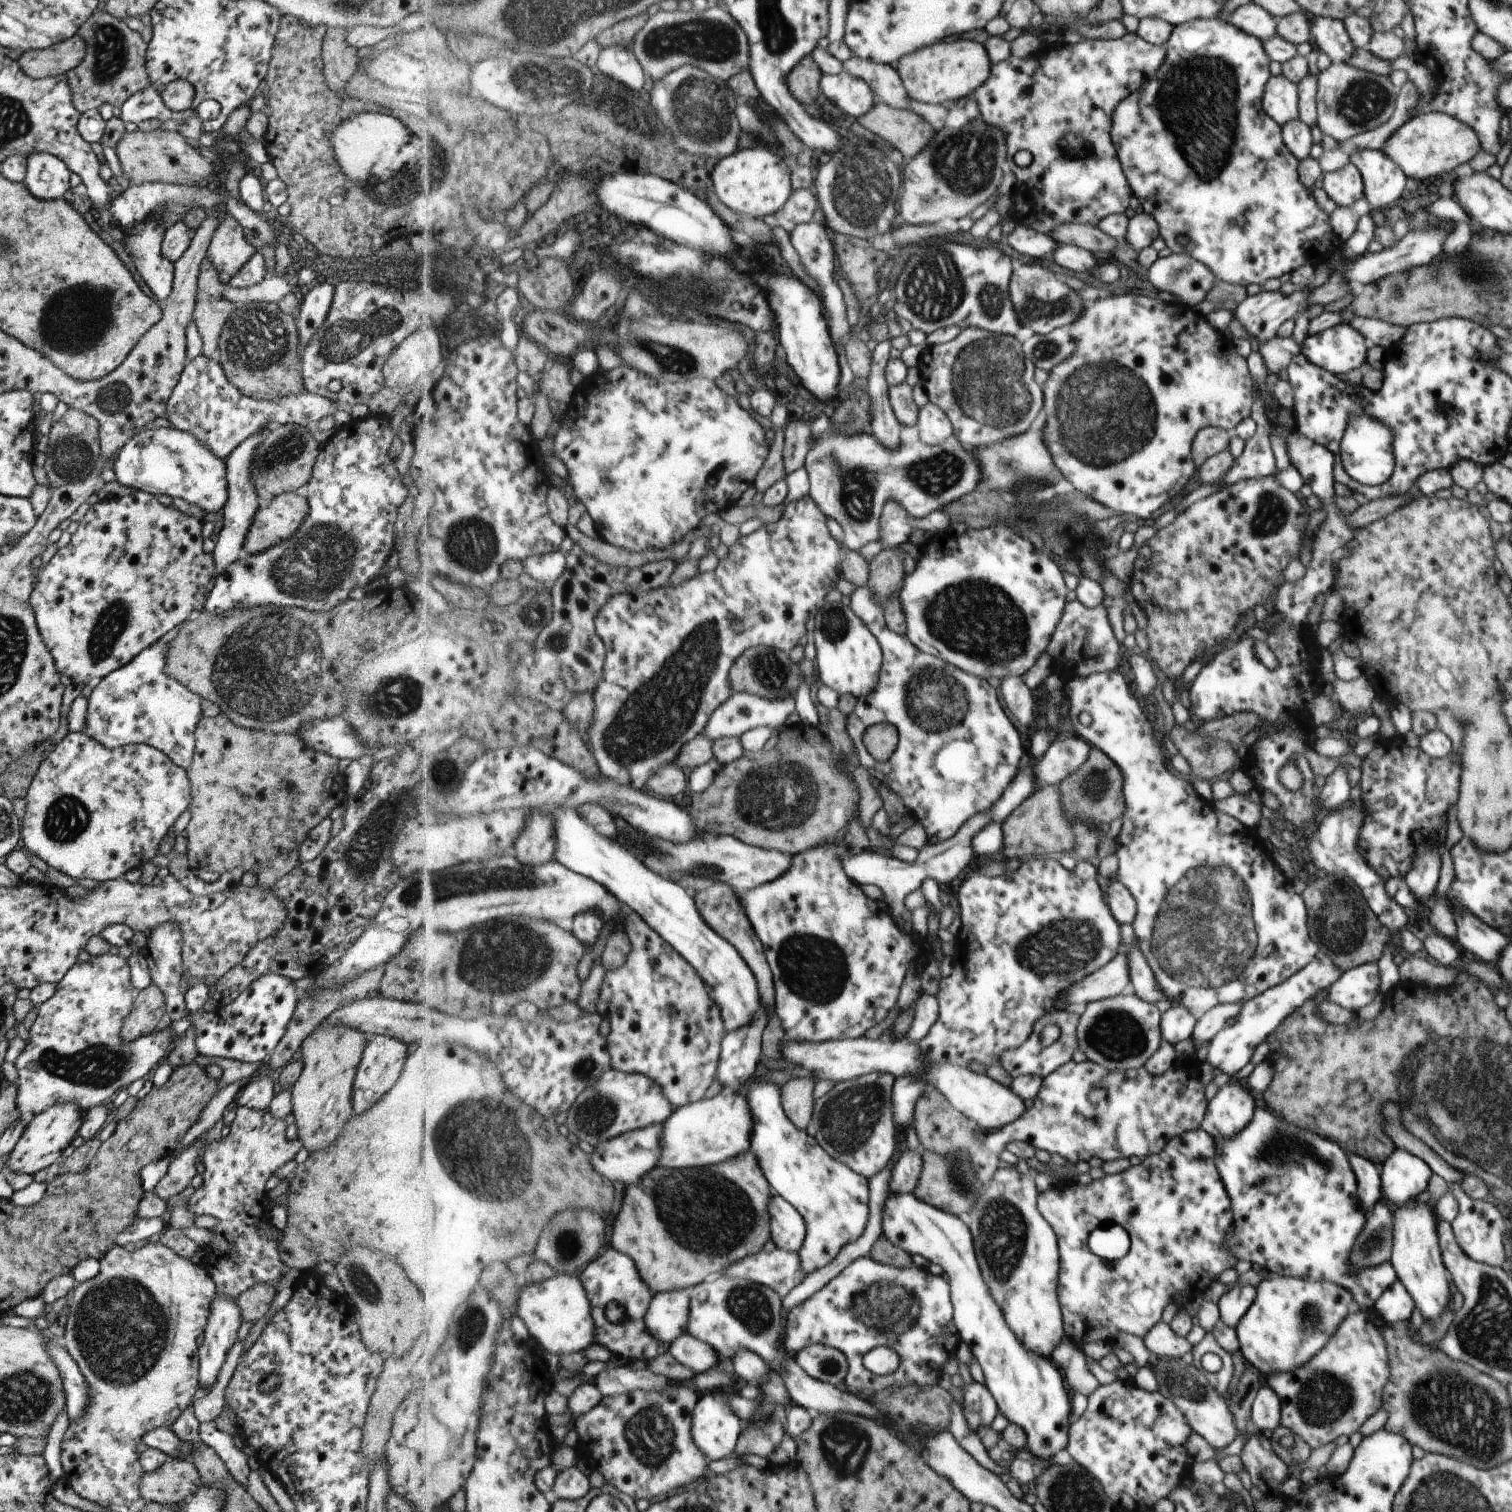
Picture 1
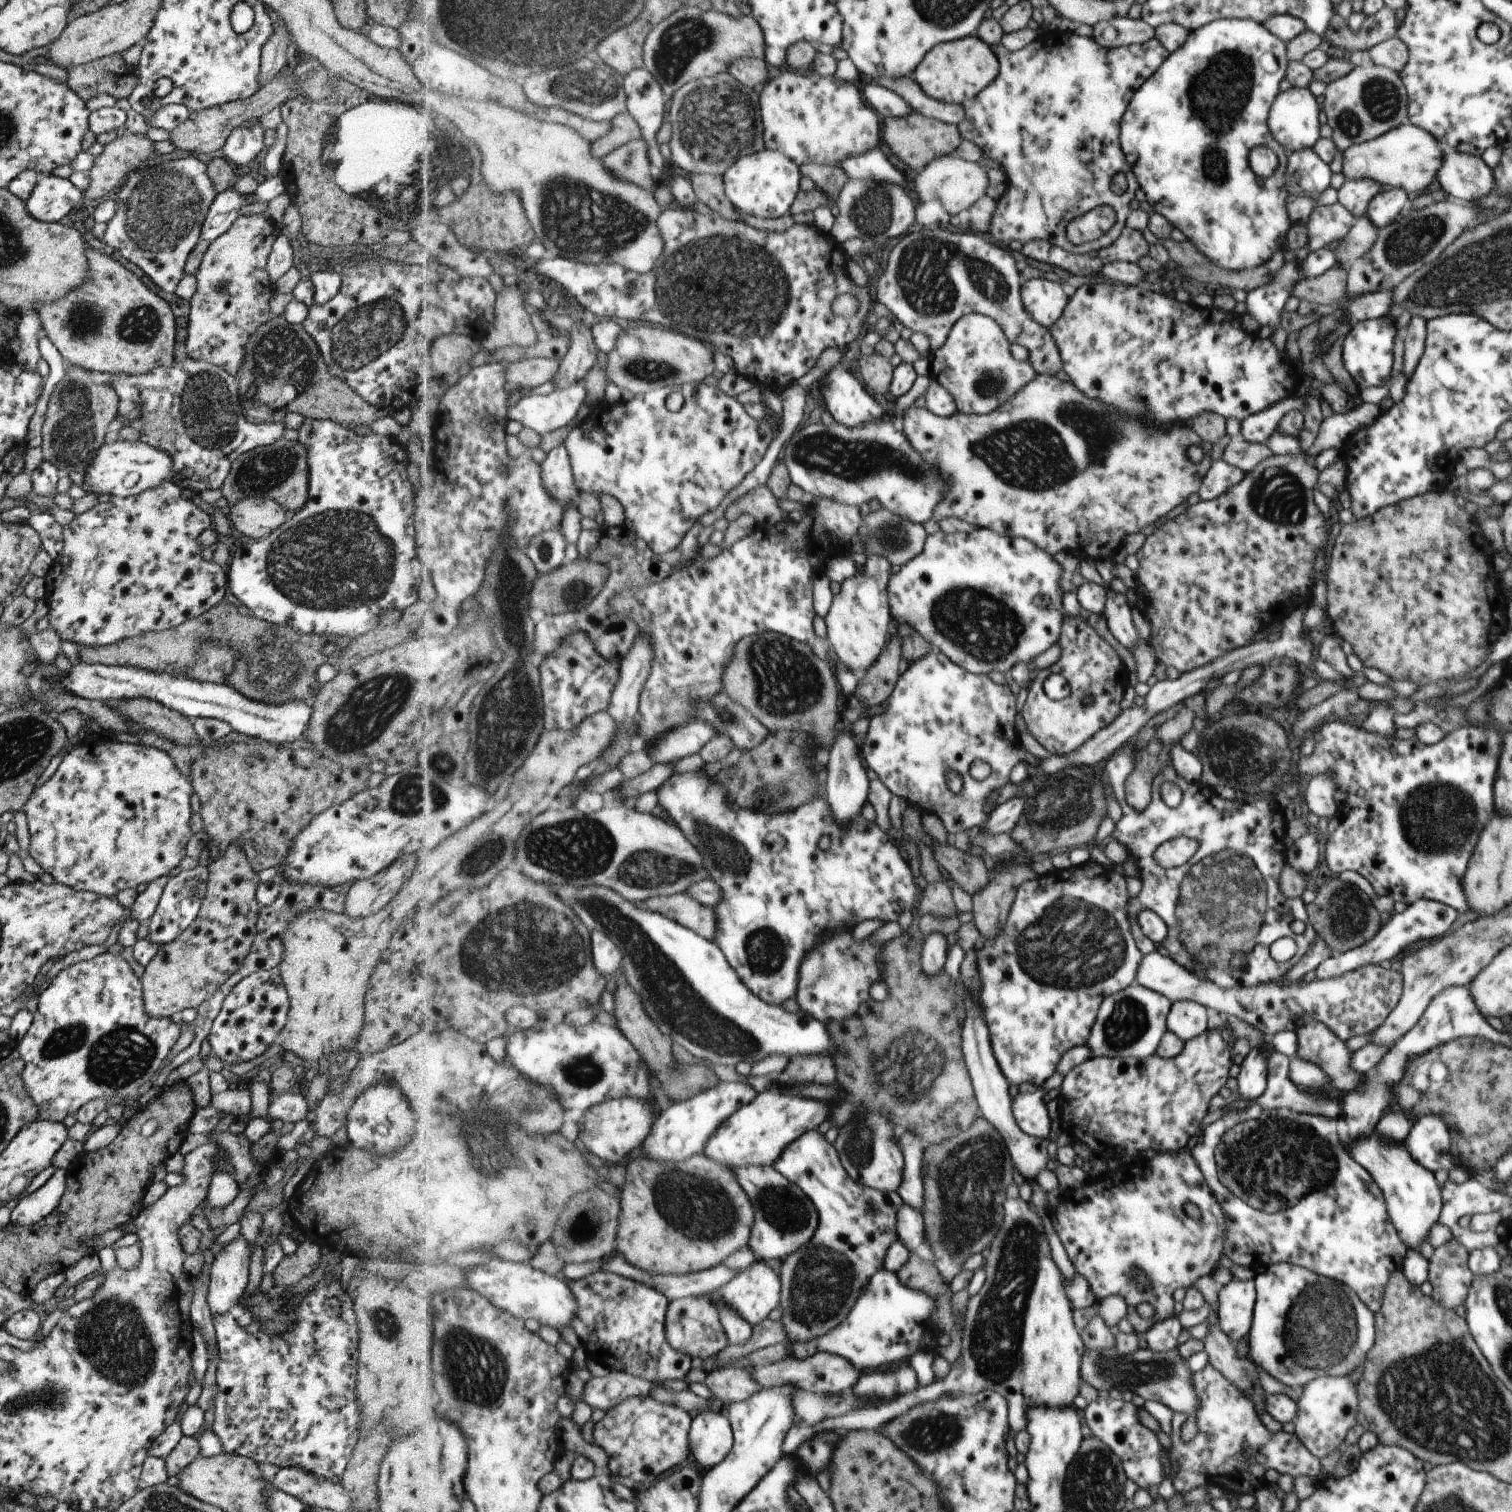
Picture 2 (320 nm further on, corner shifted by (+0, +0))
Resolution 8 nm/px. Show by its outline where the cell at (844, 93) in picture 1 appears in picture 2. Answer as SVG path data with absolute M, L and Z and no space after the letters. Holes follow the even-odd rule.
M873 81L863 84L866 102L872 105L883 118L907 117L916 112L915 108L899 92L884 85L876 86Z

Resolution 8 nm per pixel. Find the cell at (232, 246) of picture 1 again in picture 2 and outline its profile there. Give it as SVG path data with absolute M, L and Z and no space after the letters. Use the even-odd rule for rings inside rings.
M240 214L223 235L210 243L195 274L197 289L190 300L186 357L202 359L232 374L239 373L245 364L246 343L272 318L269 302L277 291L267 271L267 260L278 233L276 225L263 215Z

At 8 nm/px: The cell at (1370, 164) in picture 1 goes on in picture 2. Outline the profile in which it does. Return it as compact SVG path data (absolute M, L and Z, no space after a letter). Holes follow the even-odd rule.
M1391 187L1385 193L1377 194L1365 216L1378 229L1384 228L1386 224L1392 224L1392 220L1402 212L1406 202L1408 202L1408 196L1404 189Z

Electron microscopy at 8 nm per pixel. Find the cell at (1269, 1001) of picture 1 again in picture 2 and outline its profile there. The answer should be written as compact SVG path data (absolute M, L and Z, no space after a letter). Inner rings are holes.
M1426 898L1416 901L1414 904L1409 905L1402 913L1396 913L1372 941L1365 942L1364 945L1356 949L1346 951L1337 958L1332 956L1328 960L1323 961L1316 968L1316 979L1324 980L1334 978L1345 972L1362 968L1363 966L1379 964L1382 960L1396 960L1398 954L1405 955L1406 950L1410 950L1416 942L1432 940L1445 935L1446 932L1449 932L1448 929L1450 926L1454 924L1458 914L1459 912L1454 907L1438 901Z

